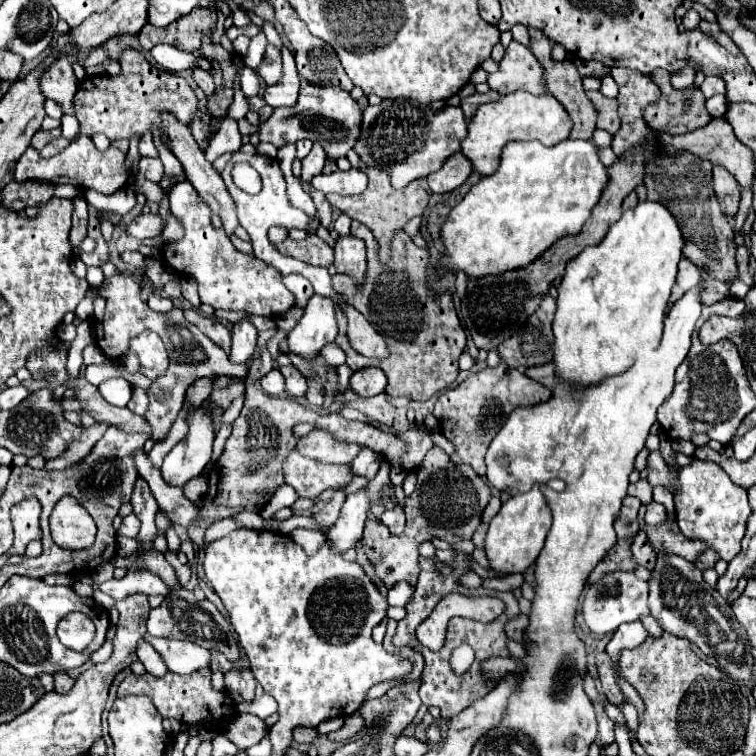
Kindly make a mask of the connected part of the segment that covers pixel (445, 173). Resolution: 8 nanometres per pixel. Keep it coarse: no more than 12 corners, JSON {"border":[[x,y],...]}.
{"border":[[463,153],[447,157],[427,183],[433,193],[449,193],[471,173]]}

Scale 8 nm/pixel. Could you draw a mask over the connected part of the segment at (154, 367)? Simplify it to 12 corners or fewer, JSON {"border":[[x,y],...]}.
{"border":[[141,333],[129,345],[143,375],[163,375],[167,353],[155,333]]}

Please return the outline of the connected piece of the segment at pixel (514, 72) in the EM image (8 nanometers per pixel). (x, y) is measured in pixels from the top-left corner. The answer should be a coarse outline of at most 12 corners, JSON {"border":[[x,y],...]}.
{"border":[[511,41],[489,87],[501,95],[523,89],[545,95],[543,65]]}

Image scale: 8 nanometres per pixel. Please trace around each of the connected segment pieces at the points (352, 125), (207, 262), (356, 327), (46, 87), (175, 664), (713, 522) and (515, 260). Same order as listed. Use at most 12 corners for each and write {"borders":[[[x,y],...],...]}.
{"borders":[[[301,79],[295,107],[259,125],[275,147],[319,141],[331,161],[359,139],[361,109],[343,89]],[[189,181],[171,189],[185,237],[163,261],[213,309],[279,317],[281,273],[211,225]],[[345,305],[347,339],[355,353],[385,359],[385,339]],[[59,55],[39,81],[41,93],[73,113],[77,77]],[[145,637],[177,675],[211,665],[211,651],[181,639]],[[717,463],[679,469],[677,523],[727,563],[751,507]],[[513,141],[441,225],[437,275],[521,269],[607,183],[591,141]]]}

